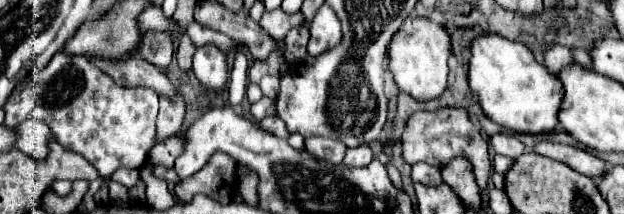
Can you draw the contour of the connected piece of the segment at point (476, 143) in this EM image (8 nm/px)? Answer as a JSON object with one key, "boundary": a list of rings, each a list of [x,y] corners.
{"boundary":[[[443,108],[443,110],[437,110],[437,112],[417,112],[409,118],[401,142],[403,142],[403,158],[409,164],[427,162],[431,166],[441,168],[451,158],[465,154],[469,158],[469,162],[473,164],[473,172],[475,172],[475,180],[477,180],[479,188],[481,190],[487,188],[489,174],[491,174],[489,146],[487,146],[487,140],[483,140],[483,136],[479,134],[477,126],[471,122],[471,118],[465,110]]]}

